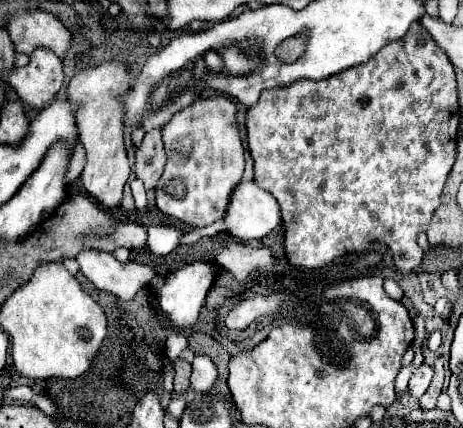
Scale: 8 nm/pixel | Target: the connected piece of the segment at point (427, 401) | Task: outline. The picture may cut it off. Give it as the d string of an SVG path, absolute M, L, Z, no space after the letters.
M437 359L433 363L433 371L435 371L435 377L433 377L429 389L425 391L425 395L419 399L419 407L423 411L429 411L429 409L437 407L437 397L439 397L439 393L443 389L443 379L445 379L445 375L443 375L443 359Z

